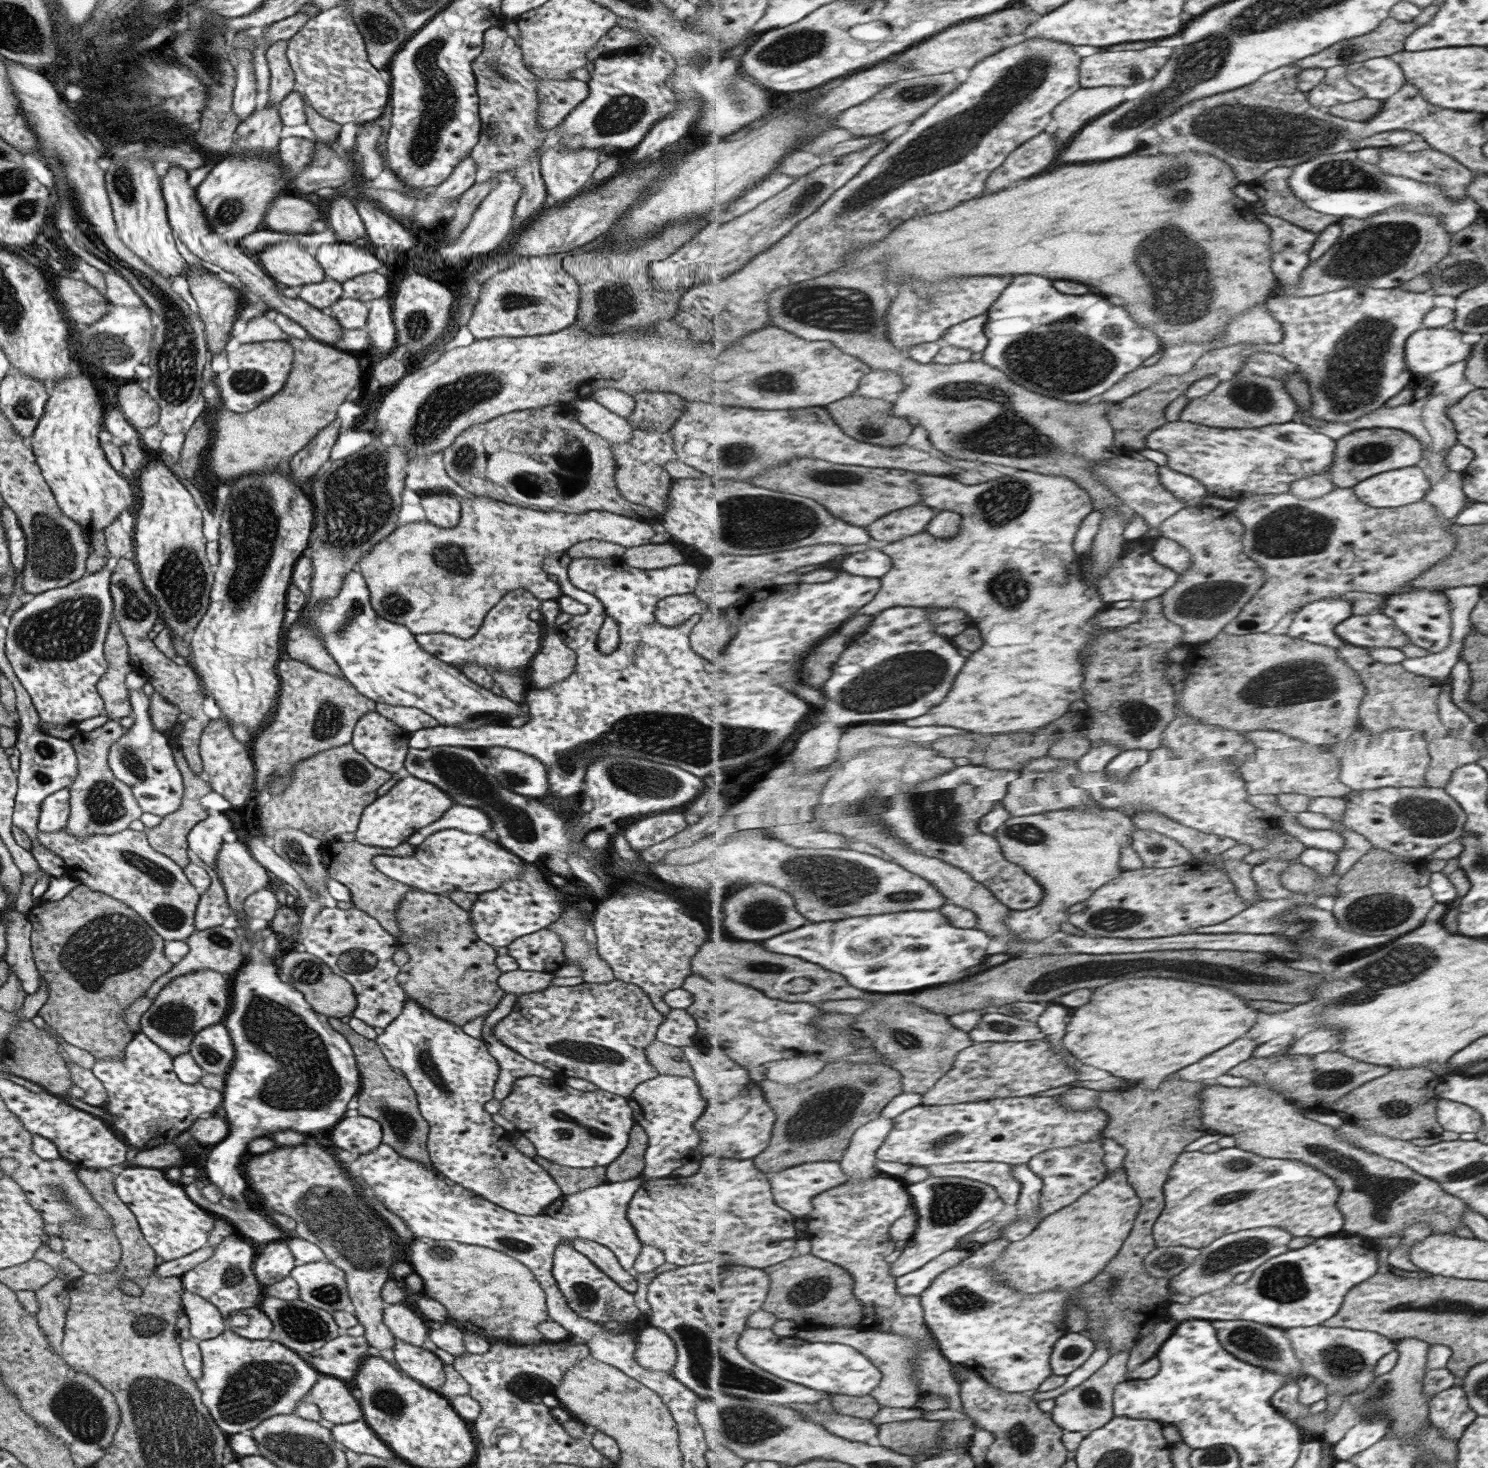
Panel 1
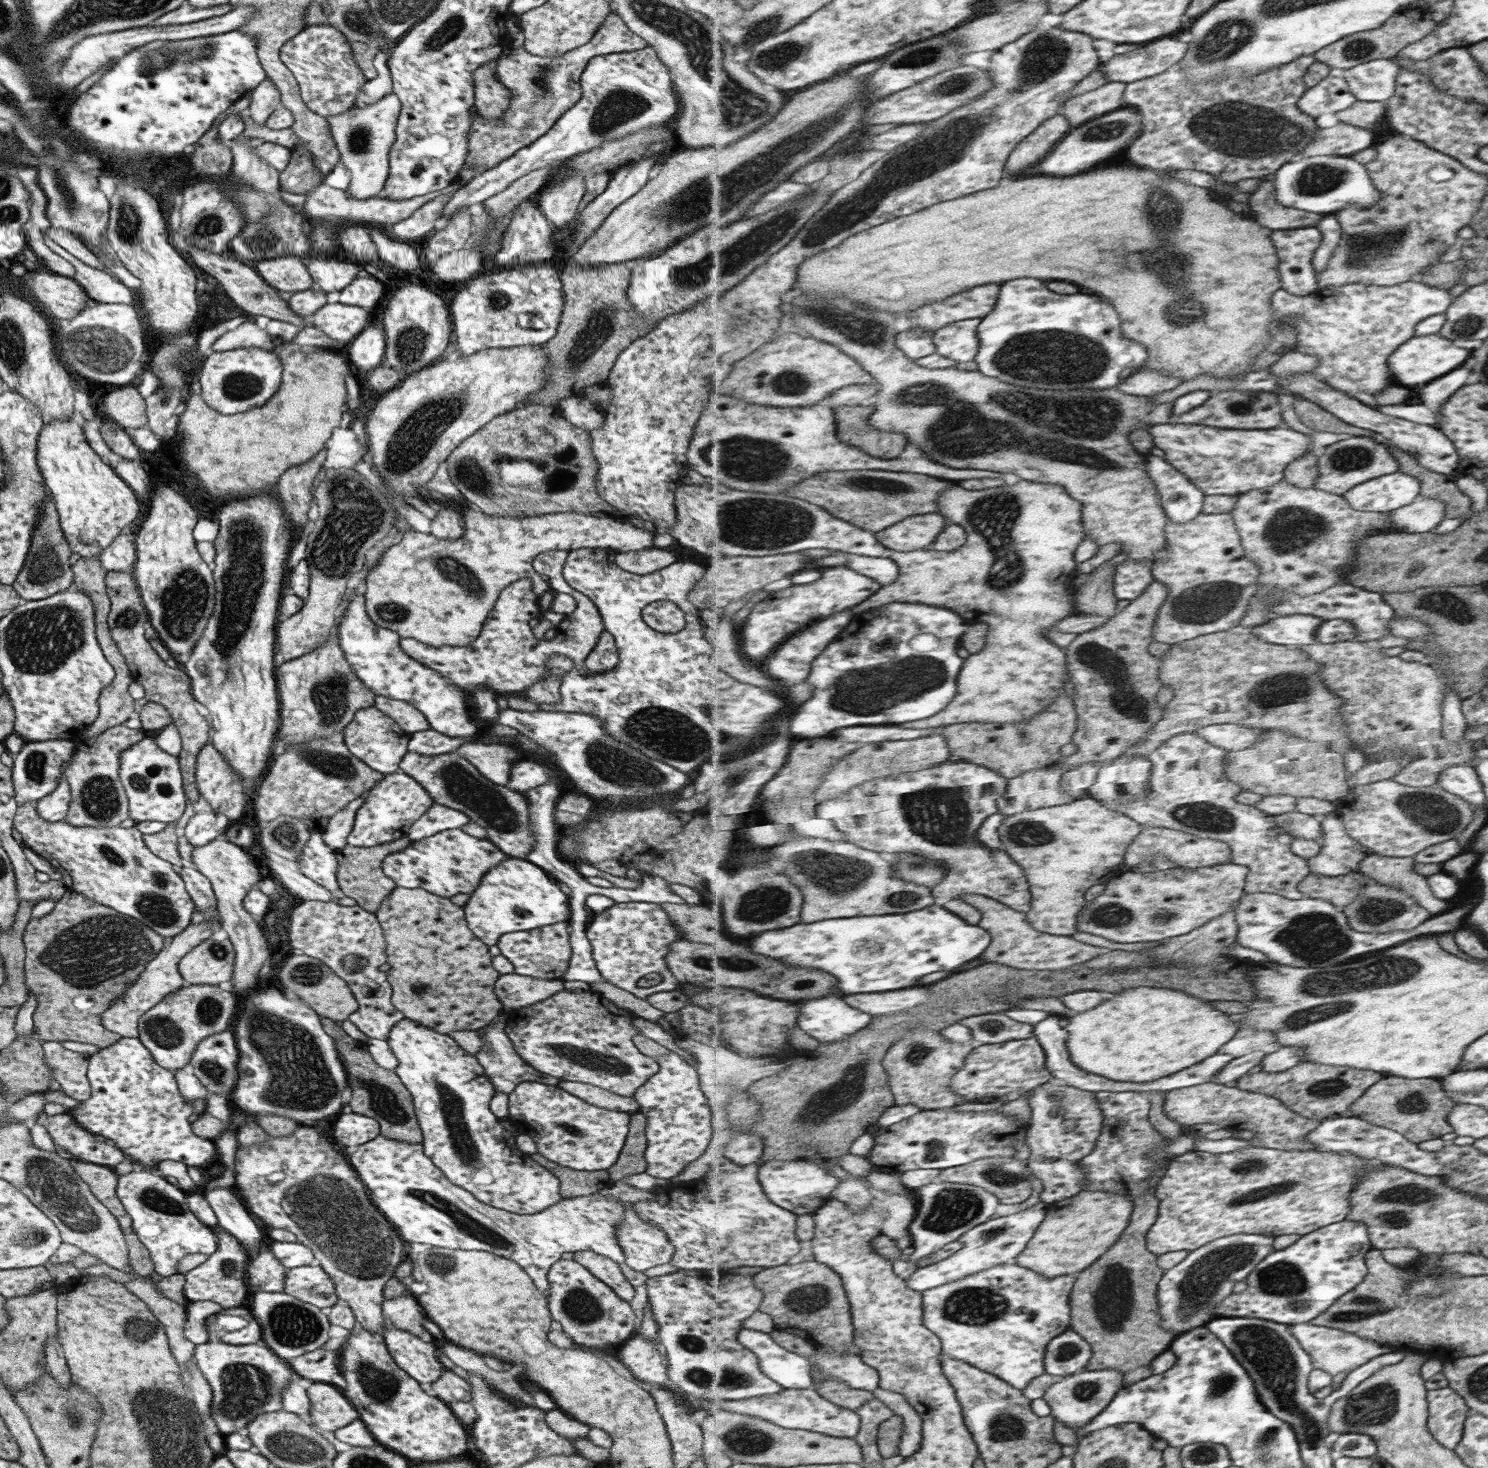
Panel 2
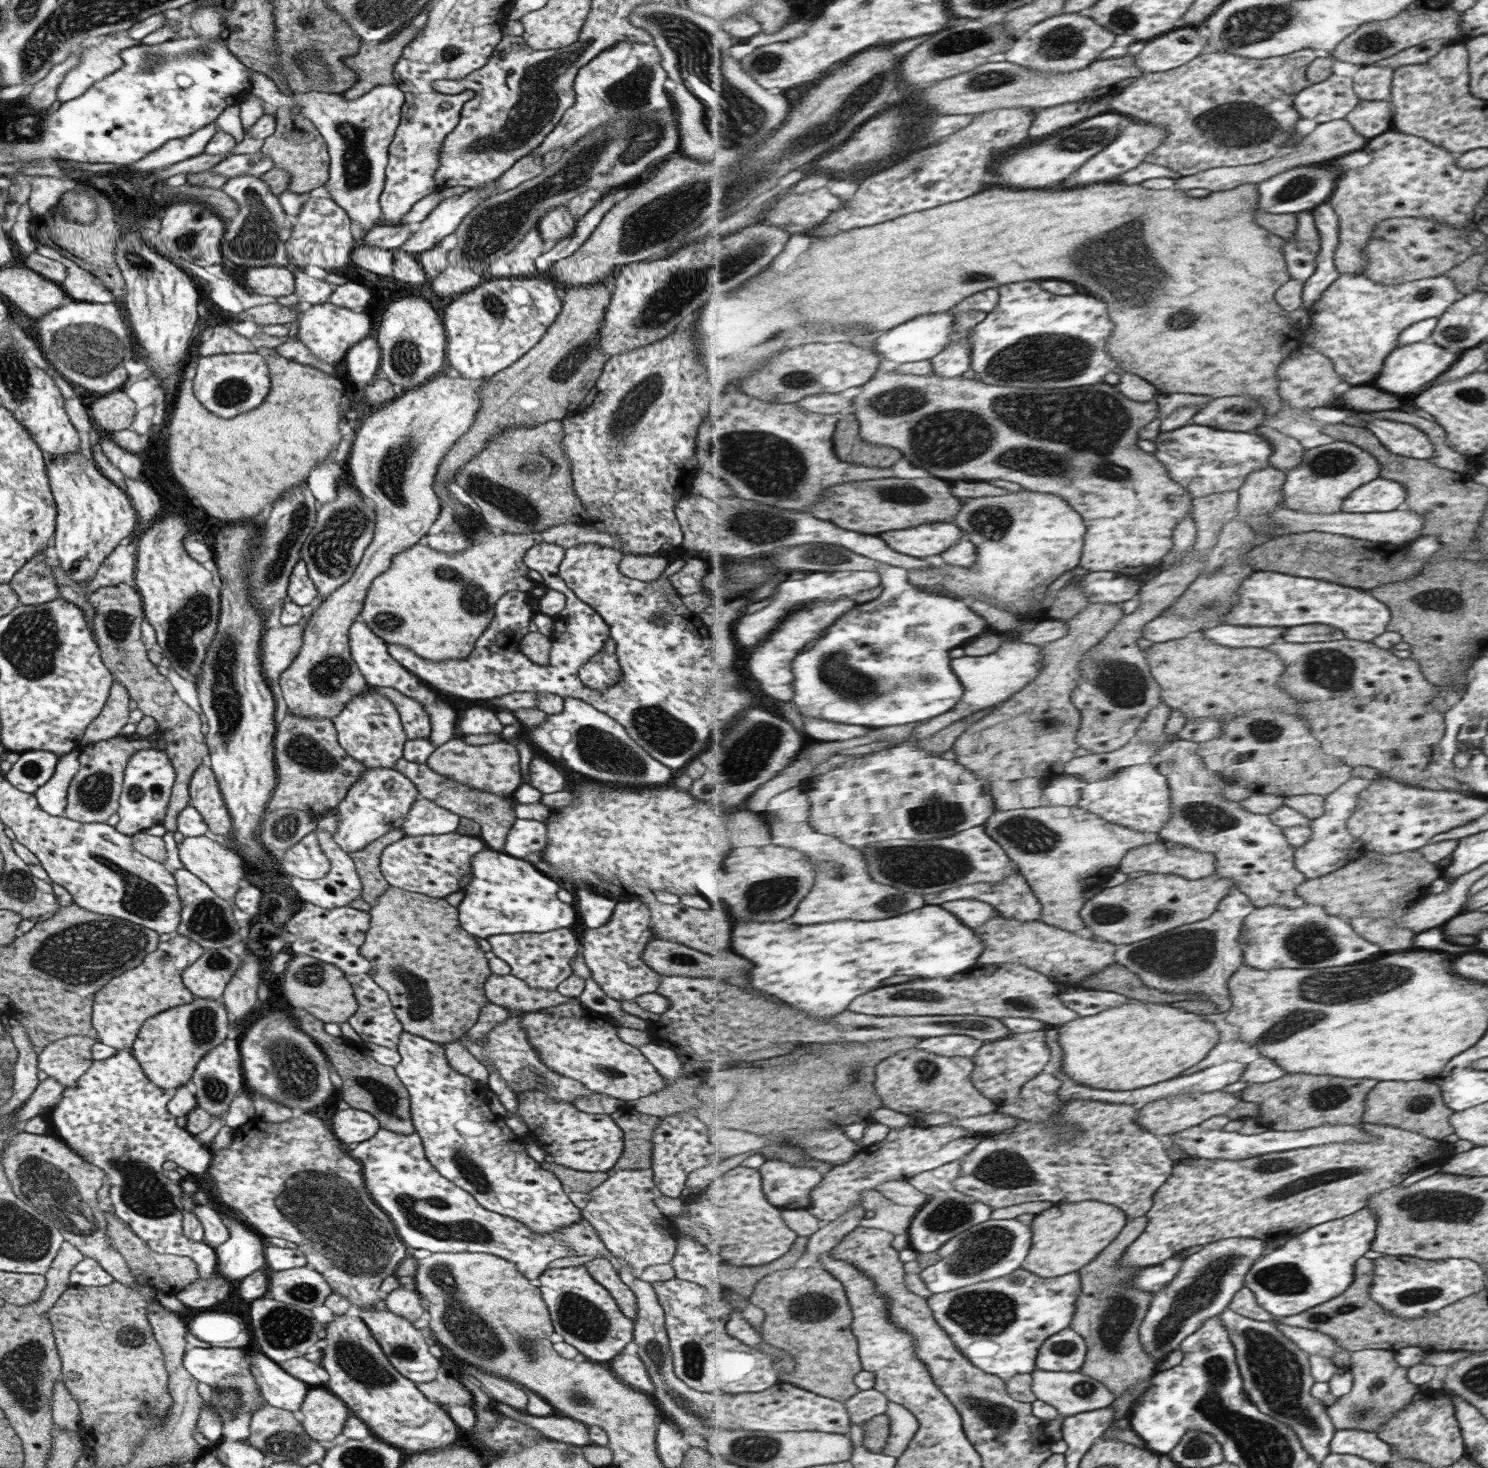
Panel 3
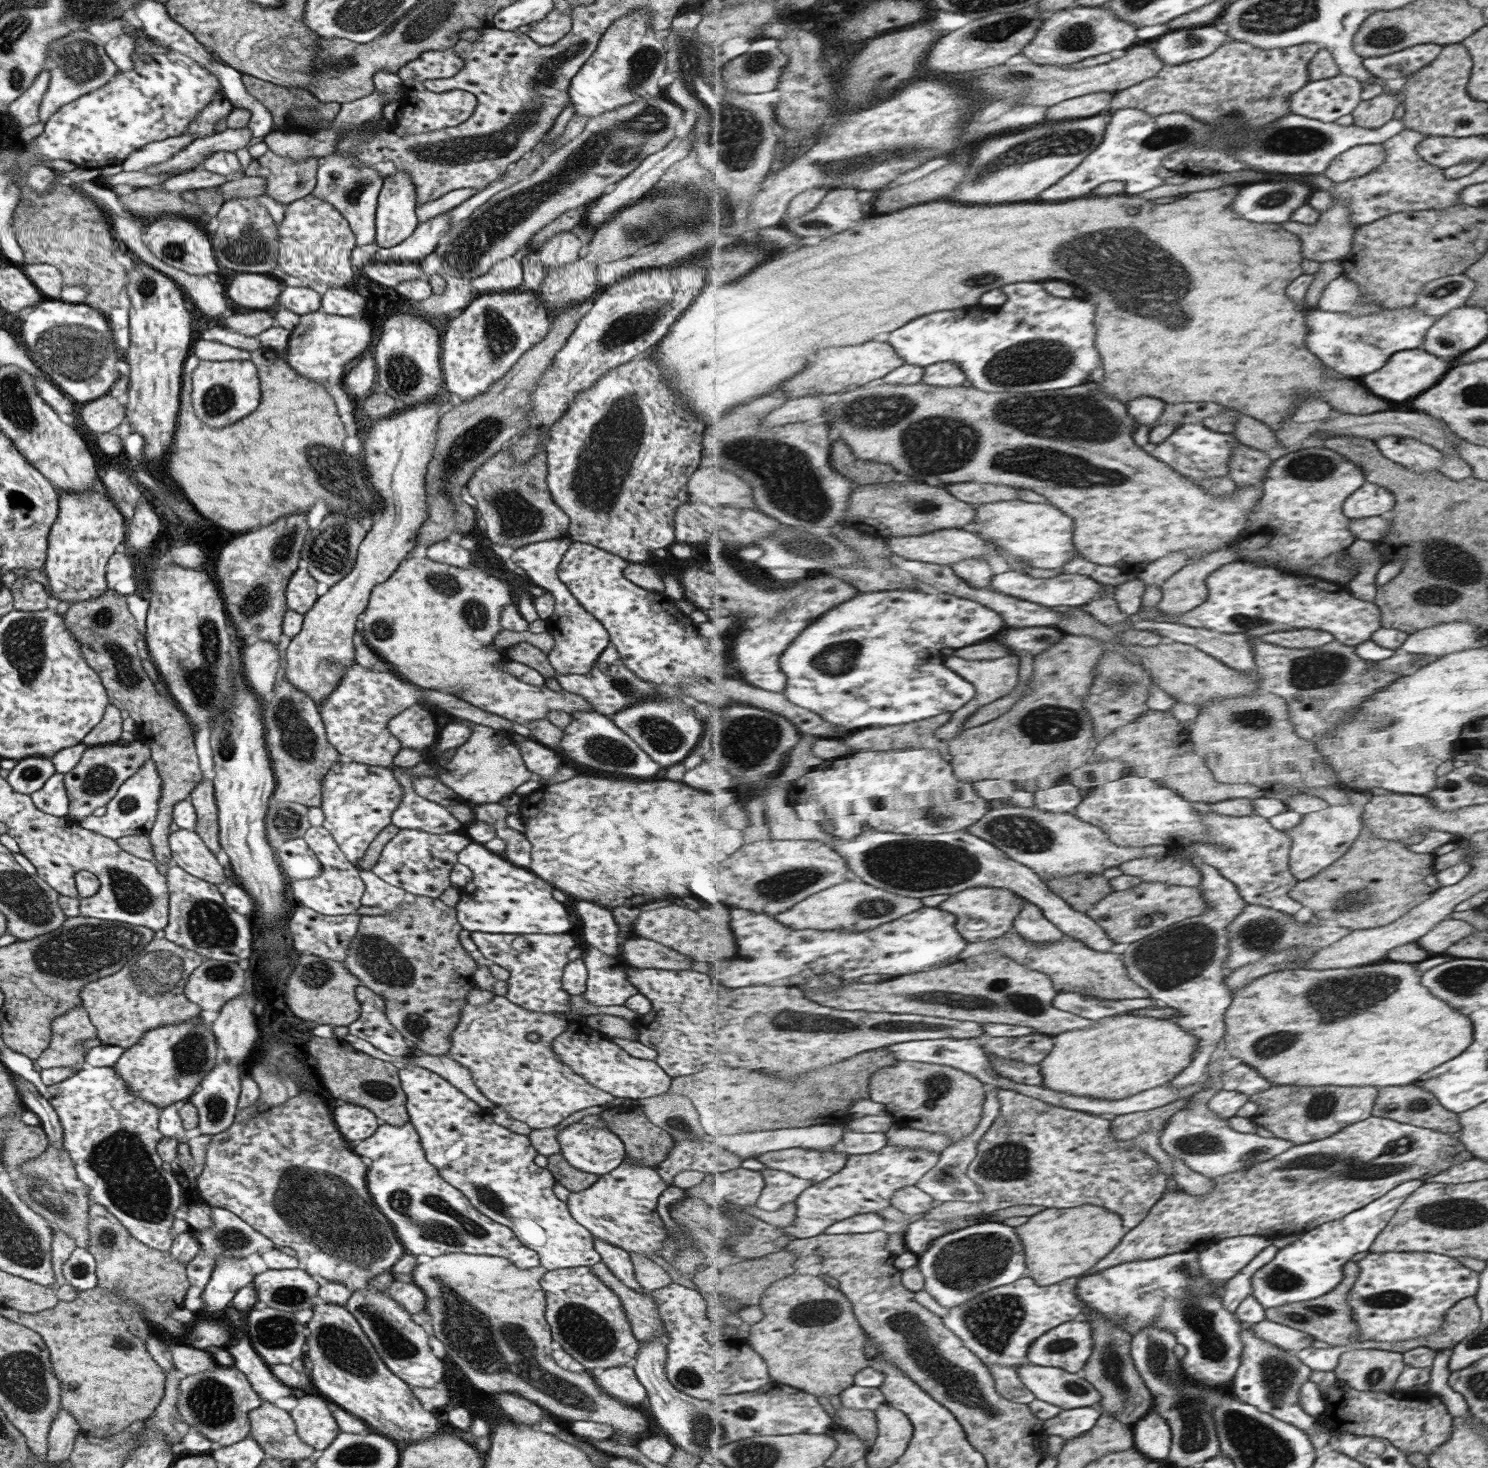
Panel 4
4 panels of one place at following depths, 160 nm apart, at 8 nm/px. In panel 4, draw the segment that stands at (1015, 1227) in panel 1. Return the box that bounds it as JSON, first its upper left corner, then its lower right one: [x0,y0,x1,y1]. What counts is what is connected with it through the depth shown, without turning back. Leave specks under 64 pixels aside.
[917,1221,1029,1309]

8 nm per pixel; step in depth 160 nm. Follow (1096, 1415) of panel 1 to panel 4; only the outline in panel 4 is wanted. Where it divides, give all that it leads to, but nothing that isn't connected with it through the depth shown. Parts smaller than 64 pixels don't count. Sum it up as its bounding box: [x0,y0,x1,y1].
[1017,1362,1102,1410]

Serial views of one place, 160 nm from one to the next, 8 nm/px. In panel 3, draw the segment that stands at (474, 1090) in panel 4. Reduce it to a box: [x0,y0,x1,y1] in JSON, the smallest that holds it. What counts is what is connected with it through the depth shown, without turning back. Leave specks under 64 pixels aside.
[443,1040,488,1090]

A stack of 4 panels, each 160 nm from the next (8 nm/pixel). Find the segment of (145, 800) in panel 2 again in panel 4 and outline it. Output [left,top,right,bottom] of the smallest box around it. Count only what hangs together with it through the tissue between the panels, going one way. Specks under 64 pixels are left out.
[78,758,161,841]

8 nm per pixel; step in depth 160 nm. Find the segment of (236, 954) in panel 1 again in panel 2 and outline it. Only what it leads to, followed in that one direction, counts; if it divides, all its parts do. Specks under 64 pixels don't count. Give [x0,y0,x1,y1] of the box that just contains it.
[178,929,234,985]

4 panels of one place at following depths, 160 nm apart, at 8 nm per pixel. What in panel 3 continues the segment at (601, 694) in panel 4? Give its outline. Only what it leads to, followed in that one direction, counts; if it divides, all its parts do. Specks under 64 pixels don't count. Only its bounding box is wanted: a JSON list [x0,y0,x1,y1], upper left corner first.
[578,637,620,691]

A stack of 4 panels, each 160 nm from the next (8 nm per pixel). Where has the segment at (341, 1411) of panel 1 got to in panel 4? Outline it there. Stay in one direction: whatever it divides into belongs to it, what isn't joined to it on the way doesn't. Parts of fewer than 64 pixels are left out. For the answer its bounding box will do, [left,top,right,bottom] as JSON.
[289,1393,340,1450]

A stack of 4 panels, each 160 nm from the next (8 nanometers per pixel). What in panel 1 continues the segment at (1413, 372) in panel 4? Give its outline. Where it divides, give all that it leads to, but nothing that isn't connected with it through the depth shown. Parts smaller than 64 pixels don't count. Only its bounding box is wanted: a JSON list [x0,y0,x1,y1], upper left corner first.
[1405,328,1472,372]

